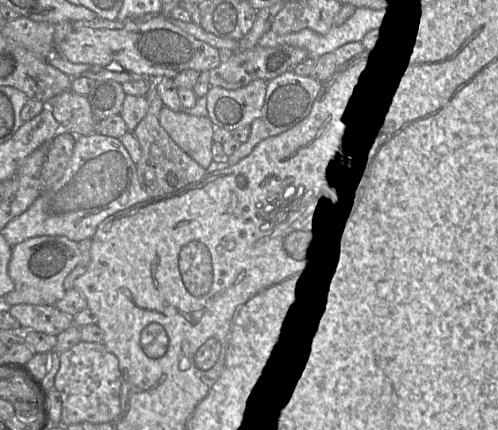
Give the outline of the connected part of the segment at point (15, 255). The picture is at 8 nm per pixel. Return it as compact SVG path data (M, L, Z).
M38 236L16 244L12 247L8 266L15 288L1 297L2 302L9 307L17 304L55 305L65 295L65 278L79 261L78 243L64 236Z

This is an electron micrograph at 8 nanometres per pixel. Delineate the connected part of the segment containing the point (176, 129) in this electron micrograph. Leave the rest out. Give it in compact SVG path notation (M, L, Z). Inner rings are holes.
M163 106L159 123L172 140L201 167L207 169L212 159L214 126L208 117L189 115Z

